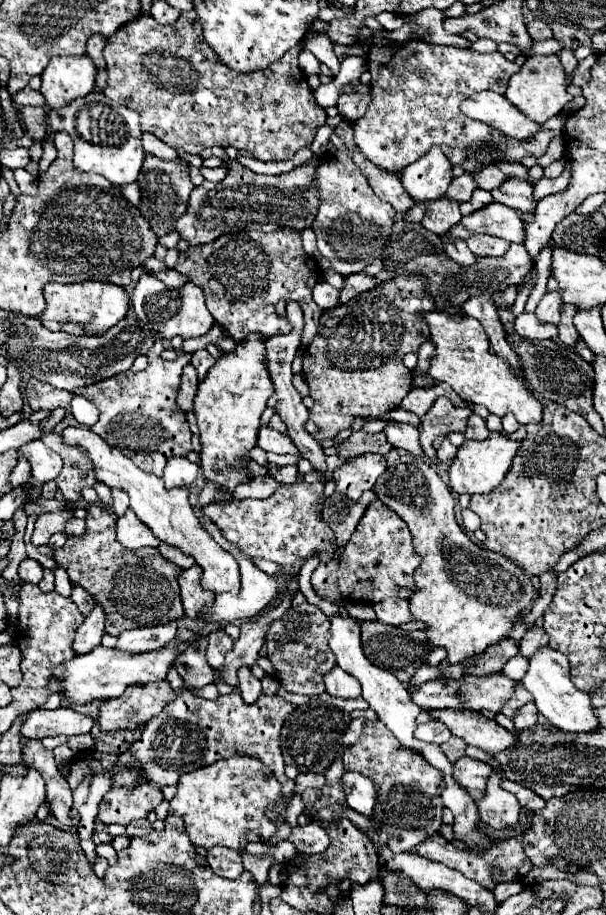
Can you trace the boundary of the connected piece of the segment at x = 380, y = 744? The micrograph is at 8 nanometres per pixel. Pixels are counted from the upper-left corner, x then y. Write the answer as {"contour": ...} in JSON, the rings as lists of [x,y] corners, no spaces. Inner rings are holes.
{"contour":[[[353,719],[343,749],[343,765],[345,771],[357,771],[371,777],[377,785],[379,797],[371,819],[381,825],[379,833],[369,833],[369,837],[377,843],[387,843],[391,851],[413,851],[423,839],[437,833],[441,821],[441,791],[443,791],[443,773],[431,767],[419,753],[403,749],[401,743],[383,727],[383,723]],[[405,787],[405,789],[393,789]]]}

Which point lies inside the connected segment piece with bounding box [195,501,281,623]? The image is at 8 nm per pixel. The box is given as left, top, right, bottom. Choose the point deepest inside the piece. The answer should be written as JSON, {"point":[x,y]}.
{"point":[258,590]}

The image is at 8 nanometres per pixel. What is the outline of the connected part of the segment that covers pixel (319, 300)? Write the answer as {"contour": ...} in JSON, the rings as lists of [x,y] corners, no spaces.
{"contour":[[[319,281],[319,283],[315,285],[315,289],[313,289],[313,299],[315,299],[315,303],[317,303],[319,307],[331,309],[331,307],[335,307],[335,305],[339,303],[339,291],[337,291],[335,287],[331,287],[329,283]]]}

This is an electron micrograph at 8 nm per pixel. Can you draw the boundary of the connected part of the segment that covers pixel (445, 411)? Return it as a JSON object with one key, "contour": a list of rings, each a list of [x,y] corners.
{"contour":[[[439,397],[435,405],[421,417],[419,423],[419,440],[424,453],[436,461],[436,450],[432,443],[435,437],[445,437],[449,433],[464,432],[467,428],[467,417],[471,415],[471,409],[457,409],[453,403],[449,403],[447,397]]]}

